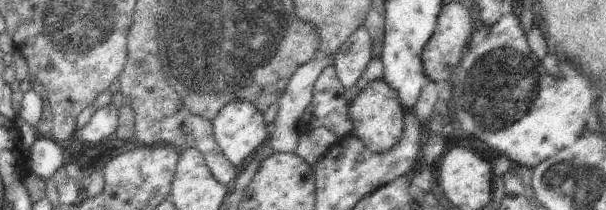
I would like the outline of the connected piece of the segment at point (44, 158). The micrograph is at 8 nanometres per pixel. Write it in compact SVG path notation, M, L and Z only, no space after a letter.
M38 135L35 143L28 150L29 170L44 182L51 181L58 169L64 166L63 145L51 138Z

